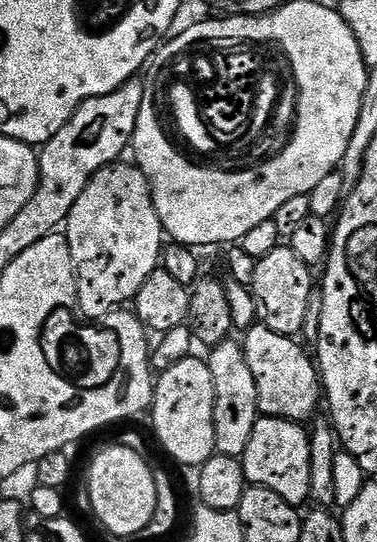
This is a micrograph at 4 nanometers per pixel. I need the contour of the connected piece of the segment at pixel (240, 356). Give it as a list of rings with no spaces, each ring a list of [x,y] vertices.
[[[230,338],[224,340],[222,344],[216,344],[214,348],[208,353],[207,363],[209,369],[211,370],[211,378],[215,382],[215,446],[217,447],[217,452],[222,456],[232,456],[234,458],[244,457],[245,451],[247,450],[247,442],[251,438],[251,430],[255,430],[255,422],[259,418],[259,413],[257,410],[257,391],[255,390],[255,374],[251,374],[251,366],[247,362],[245,357],[245,349],[240,343],[236,344],[236,339]]]

